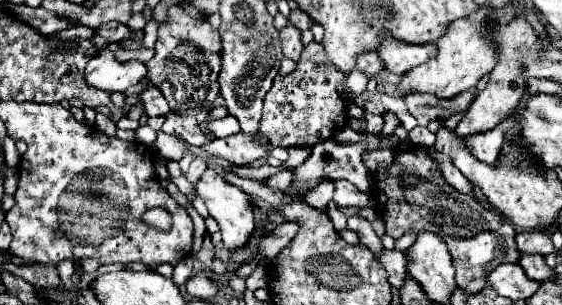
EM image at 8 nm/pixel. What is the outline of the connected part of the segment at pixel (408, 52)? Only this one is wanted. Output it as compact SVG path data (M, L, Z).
M390 33L380 35L380 47L376 49L384 67L396 75L408 73L408 69L426 63L436 55L436 45L408 45L396 41Z

